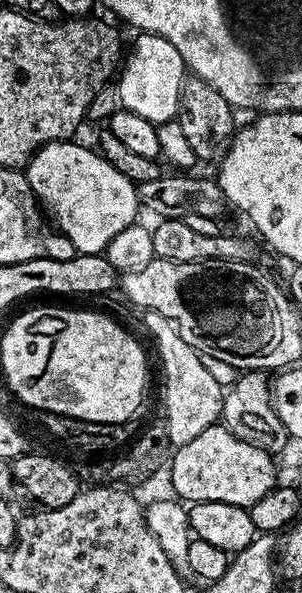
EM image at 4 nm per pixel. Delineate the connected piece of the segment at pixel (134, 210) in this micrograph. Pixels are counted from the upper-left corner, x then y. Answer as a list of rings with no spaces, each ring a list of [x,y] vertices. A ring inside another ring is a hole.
[[[54,141],[38,148],[24,175],[45,215],[69,238],[75,251],[99,255],[116,234],[137,221],[140,213],[137,185],[120,174],[100,152],[75,142]]]

